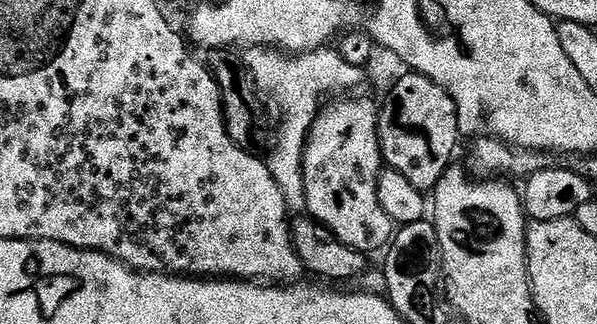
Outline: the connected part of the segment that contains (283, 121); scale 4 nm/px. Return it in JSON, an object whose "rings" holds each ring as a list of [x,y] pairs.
{"rings":[[[249,47],[243,53],[243,65],[260,96],[273,104],[277,112],[277,146],[267,156],[271,179],[275,179],[283,199],[294,214],[307,210],[307,191],[303,179],[303,155],[311,127],[323,108],[324,99],[353,95],[365,81],[365,69],[351,67],[340,48],[326,47],[310,53],[292,54],[272,47]]]}

